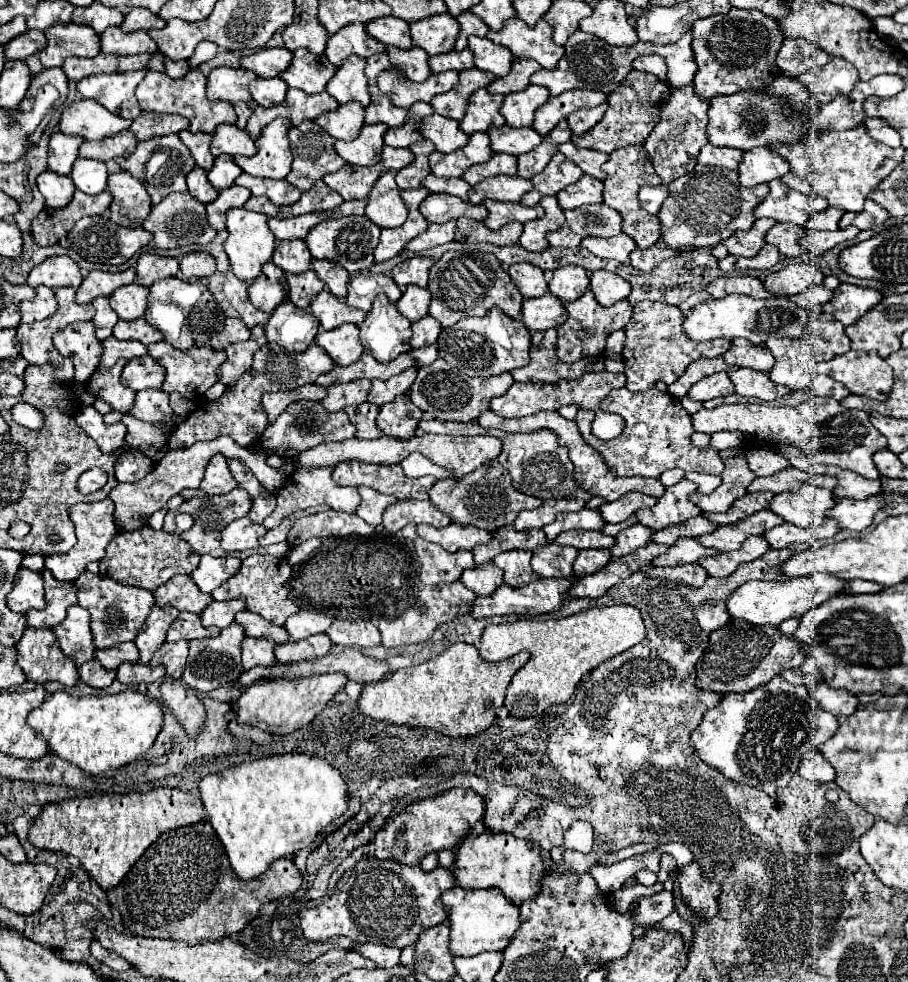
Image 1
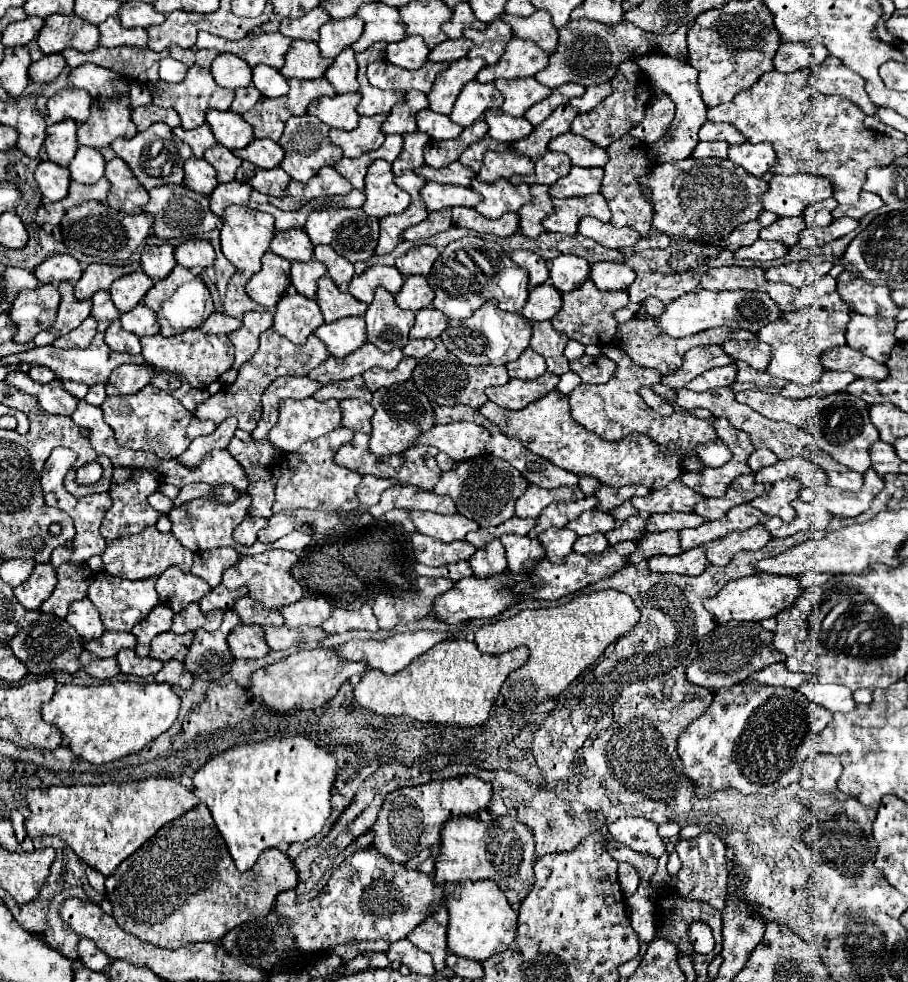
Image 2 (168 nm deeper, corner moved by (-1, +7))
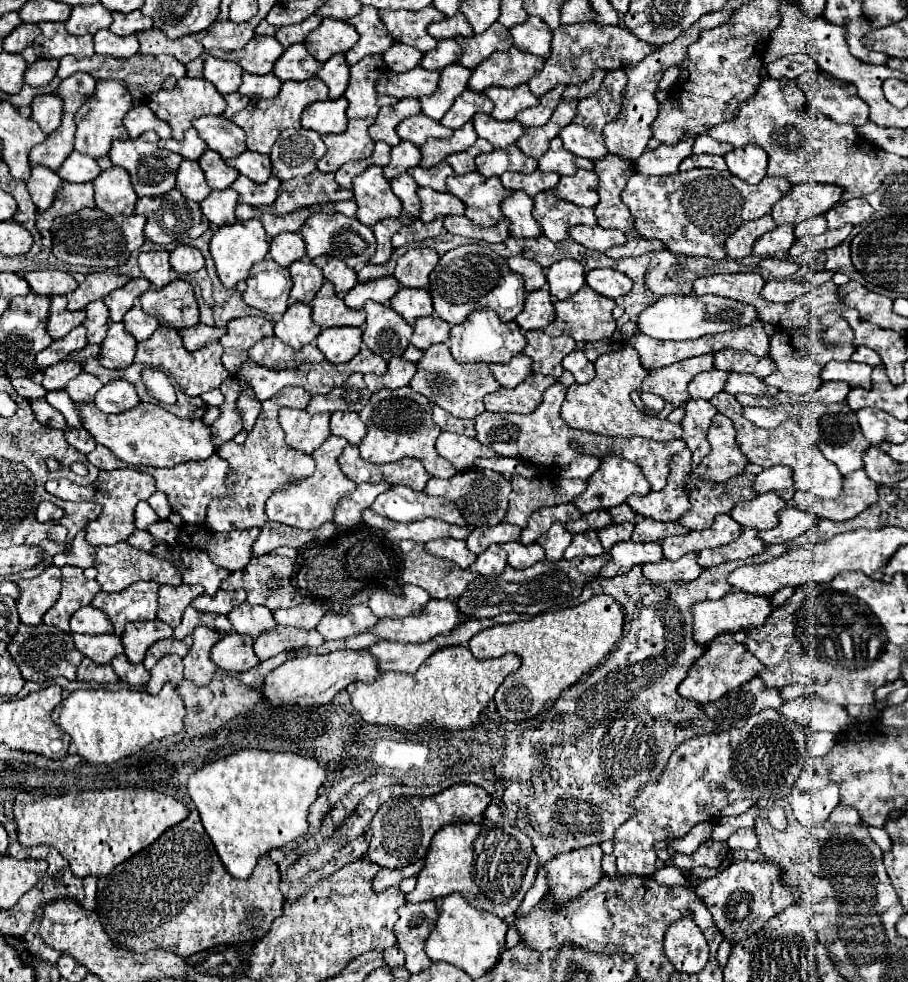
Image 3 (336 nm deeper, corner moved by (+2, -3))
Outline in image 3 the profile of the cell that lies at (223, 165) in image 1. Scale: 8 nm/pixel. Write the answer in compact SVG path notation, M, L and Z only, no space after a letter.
M206 149L202 153L202 157L198 159L198 163L200 163L200 167L202 167L204 175L206 175L206 183L212 189L226 189L240 175L236 169L232 169L230 165L226 165L224 159L216 151L210 151L210 149Z

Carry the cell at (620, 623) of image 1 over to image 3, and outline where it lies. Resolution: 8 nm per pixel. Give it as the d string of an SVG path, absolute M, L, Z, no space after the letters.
M598 595L598 597L592 597L590 601L570 607L570 609L524 617L510 625L488 627L488 629L476 633L468 641L468 645L476 659L492 659L492 657L506 655L506 653L516 653L522 657L522 667L504 679L504 683L498 687L498 691L494 695L494 703L496 703L500 717L510 719L510 721L523 721L540 714L546 705L552 705L556 701L556 697L560 697L560 693L564 689L574 685L584 673L588 673L592 667L596 667L610 653L614 643L622 637L622 625L624 625L622 605L616 603L608 595Z

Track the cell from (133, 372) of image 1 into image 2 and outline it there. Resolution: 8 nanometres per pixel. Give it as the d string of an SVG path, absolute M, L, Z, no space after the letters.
M121 365L117 367L107 383L109 395L129 395L137 393L145 385L155 379L155 371L151 365Z

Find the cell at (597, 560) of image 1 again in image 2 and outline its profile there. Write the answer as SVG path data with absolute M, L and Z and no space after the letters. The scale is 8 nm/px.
M593 533L593 535L579 537L575 541L573 551L581 553L581 555L587 555L587 553L603 553L607 547L609 547L609 543L607 543L605 535L603 533Z

